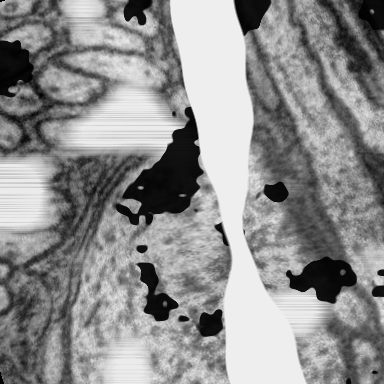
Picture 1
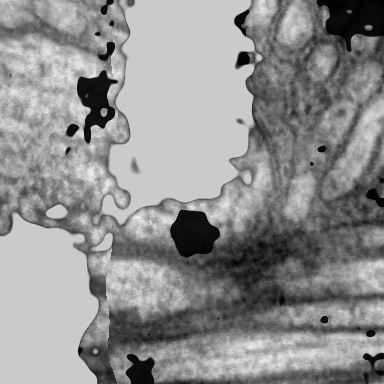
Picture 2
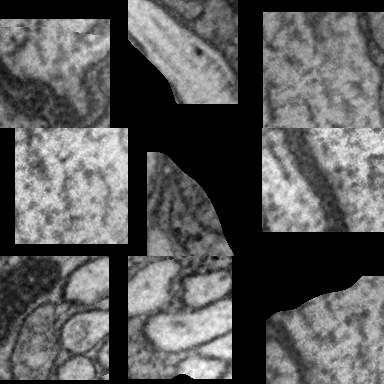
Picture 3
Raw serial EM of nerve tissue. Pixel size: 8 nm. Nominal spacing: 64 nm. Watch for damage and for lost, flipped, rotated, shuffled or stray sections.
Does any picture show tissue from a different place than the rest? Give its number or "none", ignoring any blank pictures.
none

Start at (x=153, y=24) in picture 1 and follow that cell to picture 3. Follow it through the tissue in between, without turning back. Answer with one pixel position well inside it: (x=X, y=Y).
(x=195, y=372)

